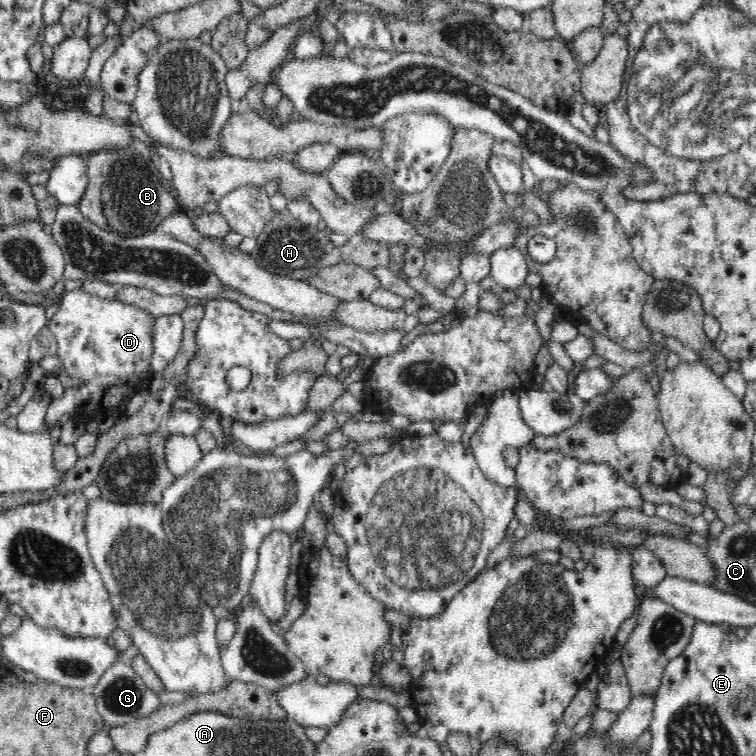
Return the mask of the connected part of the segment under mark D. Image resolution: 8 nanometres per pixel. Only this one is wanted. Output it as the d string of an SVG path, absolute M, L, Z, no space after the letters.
M82 288L68 290L61 298L61 305L54 313L50 321L50 331L54 333L57 340L57 355L64 365L64 375L76 380L82 380L84 386L80 388L68 388L64 390L63 396L52 400L46 414L43 428L52 428L62 416L71 417L70 421L76 418L83 418L84 421L91 419L103 420L109 415L116 413L123 414L126 405L140 391L146 390L144 384L151 377L154 377L151 368L154 355L154 316L148 311L124 304L116 298L100 298L96 294L90 294Z

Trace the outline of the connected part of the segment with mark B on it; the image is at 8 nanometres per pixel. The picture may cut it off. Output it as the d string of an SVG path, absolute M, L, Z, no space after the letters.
M115 148L92 152L85 164L88 184L78 207L92 224L134 238L158 228L165 216L175 212L176 203L169 185L159 178L158 171L144 170L142 160Z

